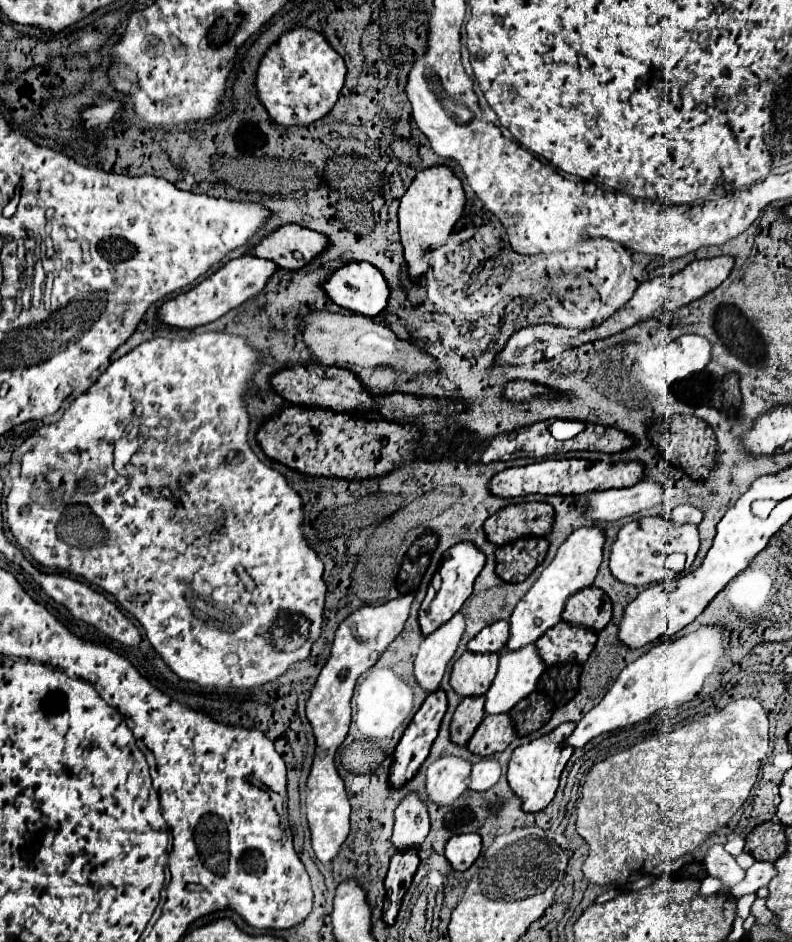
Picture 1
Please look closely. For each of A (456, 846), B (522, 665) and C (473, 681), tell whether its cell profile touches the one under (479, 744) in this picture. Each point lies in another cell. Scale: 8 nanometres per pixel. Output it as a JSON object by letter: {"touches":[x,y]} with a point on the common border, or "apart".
{"A":"apart","B":{"touches":[496,713]},"C":"apart"}

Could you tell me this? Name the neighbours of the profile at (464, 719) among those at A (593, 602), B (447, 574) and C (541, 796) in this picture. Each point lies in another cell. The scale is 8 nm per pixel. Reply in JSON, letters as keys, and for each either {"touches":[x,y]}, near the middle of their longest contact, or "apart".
{"A":"apart","B":"apart","C":"apart"}

